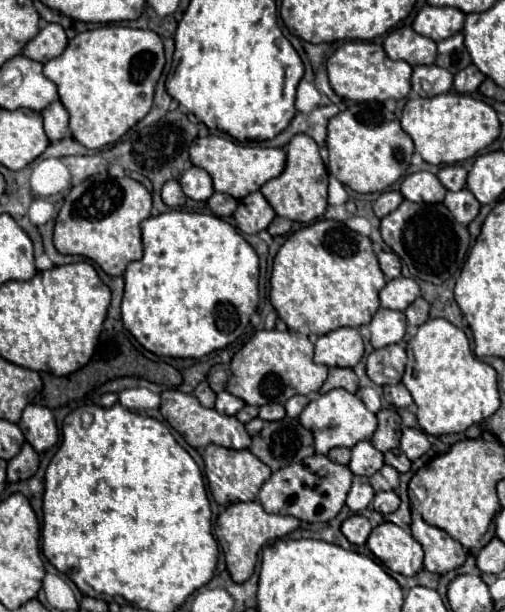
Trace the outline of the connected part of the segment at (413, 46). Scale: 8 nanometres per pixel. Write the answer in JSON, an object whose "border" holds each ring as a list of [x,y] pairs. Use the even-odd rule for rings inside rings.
{"border":[[[399,27],[391,31],[383,41],[383,49],[389,59],[407,61],[411,67],[433,65],[437,57],[437,43],[415,33],[411,27]]]}

